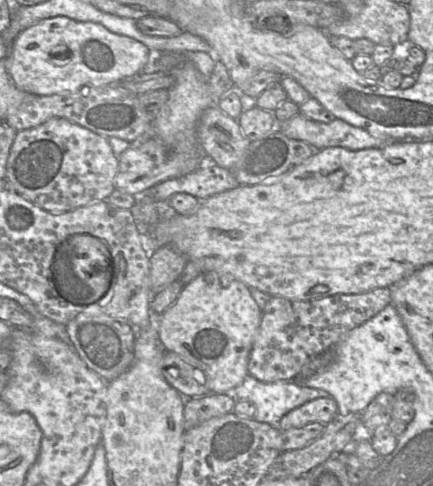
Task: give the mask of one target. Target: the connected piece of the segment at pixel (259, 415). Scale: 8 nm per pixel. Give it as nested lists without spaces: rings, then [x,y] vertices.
[[[249,374],[231,394],[236,400],[253,402],[256,406],[253,419],[273,426],[291,410],[311,400],[329,397],[327,392],[306,387],[300,381],[262,382]]]

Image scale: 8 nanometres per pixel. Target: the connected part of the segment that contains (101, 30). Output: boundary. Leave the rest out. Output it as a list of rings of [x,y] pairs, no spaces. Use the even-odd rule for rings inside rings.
[[[55,16],[20,32],[5,59],[15,86],[42,96],[77,91],[83,86],[116,85],[140,74],[152,59],[152,53],[141,42],[112,33],[100,24]]]

